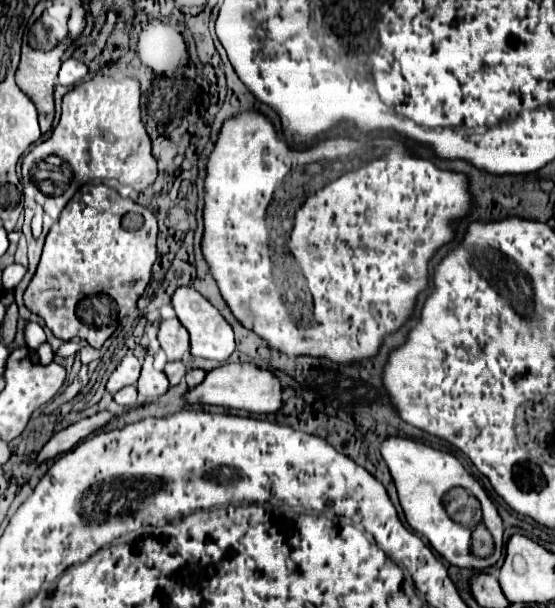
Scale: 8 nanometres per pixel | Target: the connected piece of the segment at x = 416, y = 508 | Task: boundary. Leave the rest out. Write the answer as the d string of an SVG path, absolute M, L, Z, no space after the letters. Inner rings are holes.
M386 436L380 444L380 452L382 452L382 458L384 458L384 462L392 474L396 488L398 488L398 498L400 498L400 504L404 508L408 524L418 534L428 538L430 545L438 554L442 554L454 566L472 568L478 572L484 572L492 564L496 564L496 560L500 558L500 552L502 552L502 534L504 534L502 518L500 518L496 506L492 504L492 500L488 498L488 494L484 492L484 488L472 478L467 470L464 470L464 466L458 462L454 454L430 448L422 442L414 442L410 438L402 438L402 436ZM454 486L462 486L462 488L470 490L480 500L482 512L484 512L484 524L494 538L494 554L492 556L488 556L488 558L474 556L470 552L470 530L452 522L446 516L446 512L442 508L442 492L446 492Z

